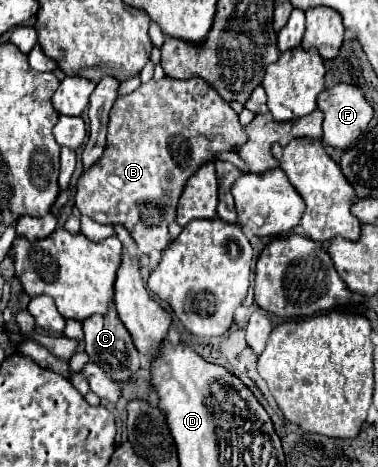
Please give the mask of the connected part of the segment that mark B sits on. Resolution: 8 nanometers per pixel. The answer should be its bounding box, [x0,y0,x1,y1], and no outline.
[75,78,247,254]

